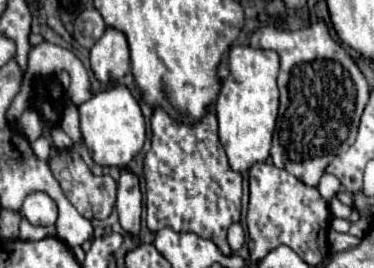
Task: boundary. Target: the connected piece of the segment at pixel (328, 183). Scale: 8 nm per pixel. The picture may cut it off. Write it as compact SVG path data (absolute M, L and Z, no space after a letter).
M324 174L324 176L320 178L318 190L320 190L322 198L324 198L326 202L330 202L330 200L338 194L338 190L340 190L340 180L338 180L336 176L332 176L332 174Z

